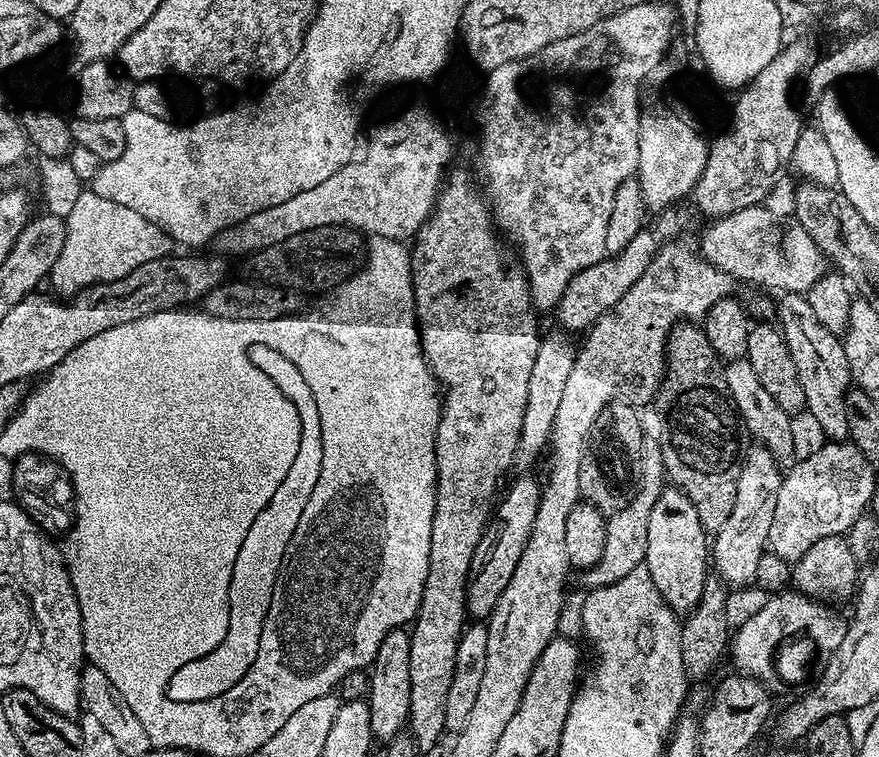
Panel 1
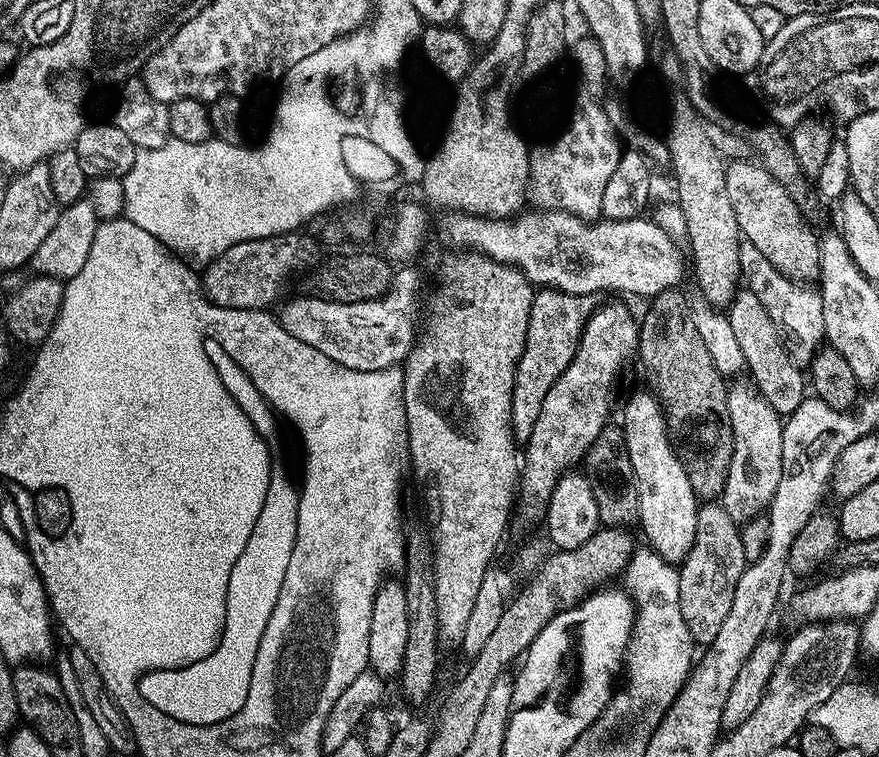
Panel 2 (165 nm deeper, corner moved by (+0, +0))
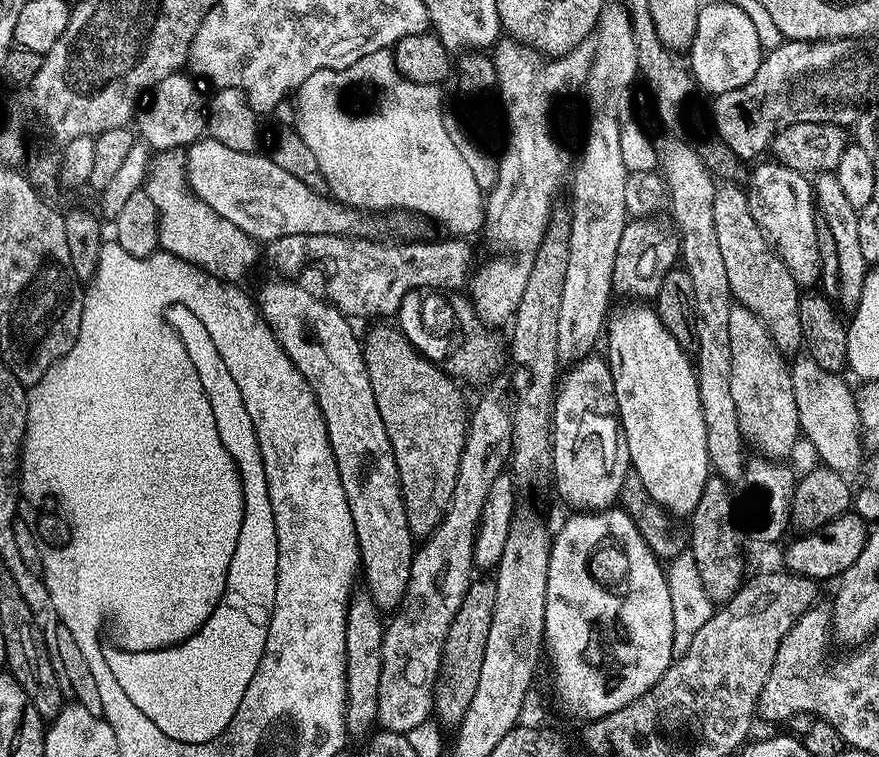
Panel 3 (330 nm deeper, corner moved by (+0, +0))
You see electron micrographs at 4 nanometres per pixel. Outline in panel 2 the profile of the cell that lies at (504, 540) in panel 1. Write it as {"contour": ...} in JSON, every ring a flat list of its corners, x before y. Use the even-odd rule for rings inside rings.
{"contour":[[610,302,589,315,575,356,546,391,538,420,534,422,533,433,526,443,526,471,542,486,546,497,551,496,557,480,575,465,572,463,580,455,580,459,585,455,586,447,609,423,608,395,612,392,612,383,623,364,637,355,641,333,637,316,635,318,622,302]]}

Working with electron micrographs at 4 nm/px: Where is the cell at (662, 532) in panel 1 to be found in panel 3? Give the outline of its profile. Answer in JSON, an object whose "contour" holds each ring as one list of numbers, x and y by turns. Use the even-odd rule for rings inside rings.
{"contour":[[651,307,636,308,614,323,612,333,608,336,608,344,616,351,612,385,627,459,628,456,632,459,631,467,638,474,638,478,642,478,642,486,646,486,650,498,658,502,658,506,662,506,673,517,691,517,710,477,706,422,702,418,698,394,700,383,696,380,693,361,688,361,689,353,680,347]]}

